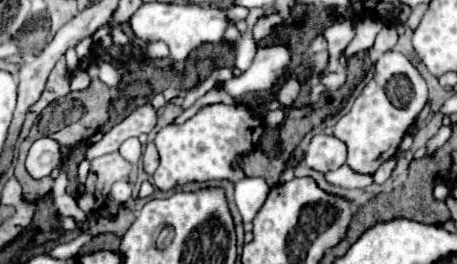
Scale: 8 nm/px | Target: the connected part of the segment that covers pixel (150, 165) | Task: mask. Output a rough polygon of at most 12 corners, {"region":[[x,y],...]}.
{"region":[[147,143],[143,153],[143,169],[151,173],[159,165],[157,149]]}

